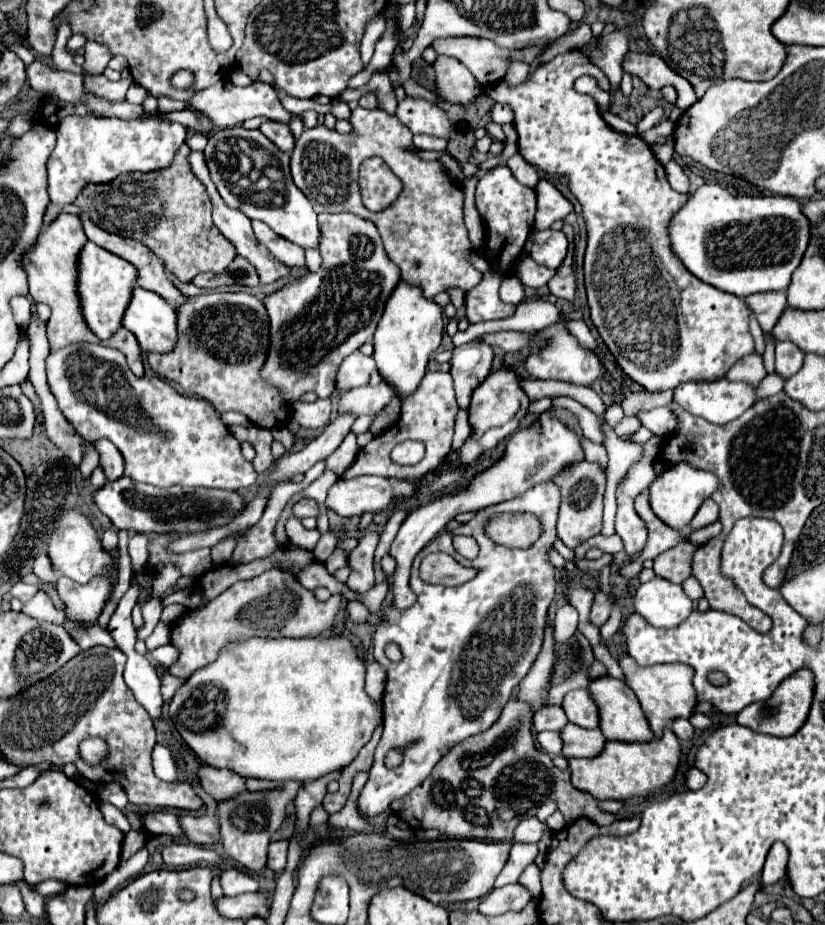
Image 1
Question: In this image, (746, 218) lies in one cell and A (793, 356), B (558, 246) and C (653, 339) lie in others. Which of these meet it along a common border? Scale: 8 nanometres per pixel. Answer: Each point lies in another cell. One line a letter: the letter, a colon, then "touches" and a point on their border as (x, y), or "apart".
A: apart
B: apart
C: touches (685, 266)

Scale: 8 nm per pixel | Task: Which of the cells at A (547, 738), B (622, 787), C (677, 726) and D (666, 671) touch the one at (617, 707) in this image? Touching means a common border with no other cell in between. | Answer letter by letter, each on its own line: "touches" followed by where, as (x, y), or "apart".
A: apart
B: touches (629, 741)
C: apart
D: touches (640, 707)

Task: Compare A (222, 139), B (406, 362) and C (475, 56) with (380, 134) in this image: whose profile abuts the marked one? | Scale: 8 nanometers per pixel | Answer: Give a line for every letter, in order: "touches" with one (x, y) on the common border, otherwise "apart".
A: touches (299, 188)
B: touches (418, 287)
C: apart

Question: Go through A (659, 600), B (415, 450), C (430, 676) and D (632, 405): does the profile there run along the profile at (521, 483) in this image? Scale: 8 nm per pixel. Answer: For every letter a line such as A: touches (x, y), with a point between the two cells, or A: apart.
A: apart
B: apart
C: touches (409, 575)
D: apart

